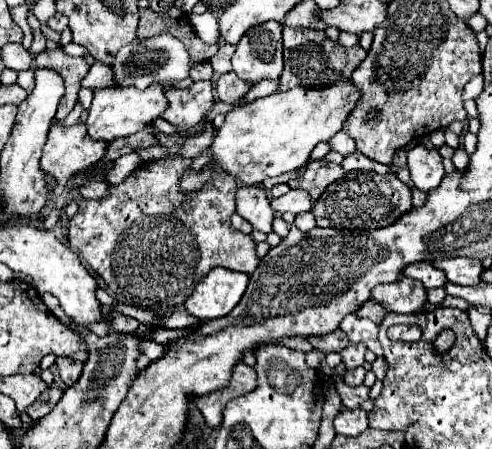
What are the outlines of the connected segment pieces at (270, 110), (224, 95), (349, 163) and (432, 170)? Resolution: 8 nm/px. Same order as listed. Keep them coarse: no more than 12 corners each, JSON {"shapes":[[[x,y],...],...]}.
{"shapes":[[[350,78],[226,114],[220,168],[260,184],[306,166],[360,100]],[[234,72],[216,82],[218,98],[240,104],[252,82],[242,82]],[[356,150],[344,158],[342,168],[386,174],[388,166],[366,158]],[[422,144],[408,152],[410,176],[430,192],[444,178],[442,156]]]}

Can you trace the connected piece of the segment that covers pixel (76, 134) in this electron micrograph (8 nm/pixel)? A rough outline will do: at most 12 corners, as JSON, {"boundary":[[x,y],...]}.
{"boundary":[[84,124],[50,126],[40,164],[62,190],[96,164],[108,142]]}

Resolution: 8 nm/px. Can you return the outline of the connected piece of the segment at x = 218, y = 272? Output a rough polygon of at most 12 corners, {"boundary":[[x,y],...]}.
{"boundary":[[210,270],[186,300],[200,320],[230,314],[250,278]]}

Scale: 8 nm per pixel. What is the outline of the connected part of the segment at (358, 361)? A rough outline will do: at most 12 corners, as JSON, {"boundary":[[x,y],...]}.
{"boundary":[[350,344],[340,352],[346,370],[364,366],[366,346]]}

